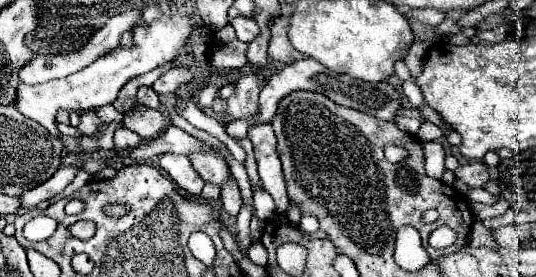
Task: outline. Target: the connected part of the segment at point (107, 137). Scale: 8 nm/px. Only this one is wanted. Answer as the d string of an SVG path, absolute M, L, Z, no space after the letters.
M111 122L108 124L107 129L99 138L100 148L105 150L112 150L114 148L113 135L114 132L123 126L123 123Z

